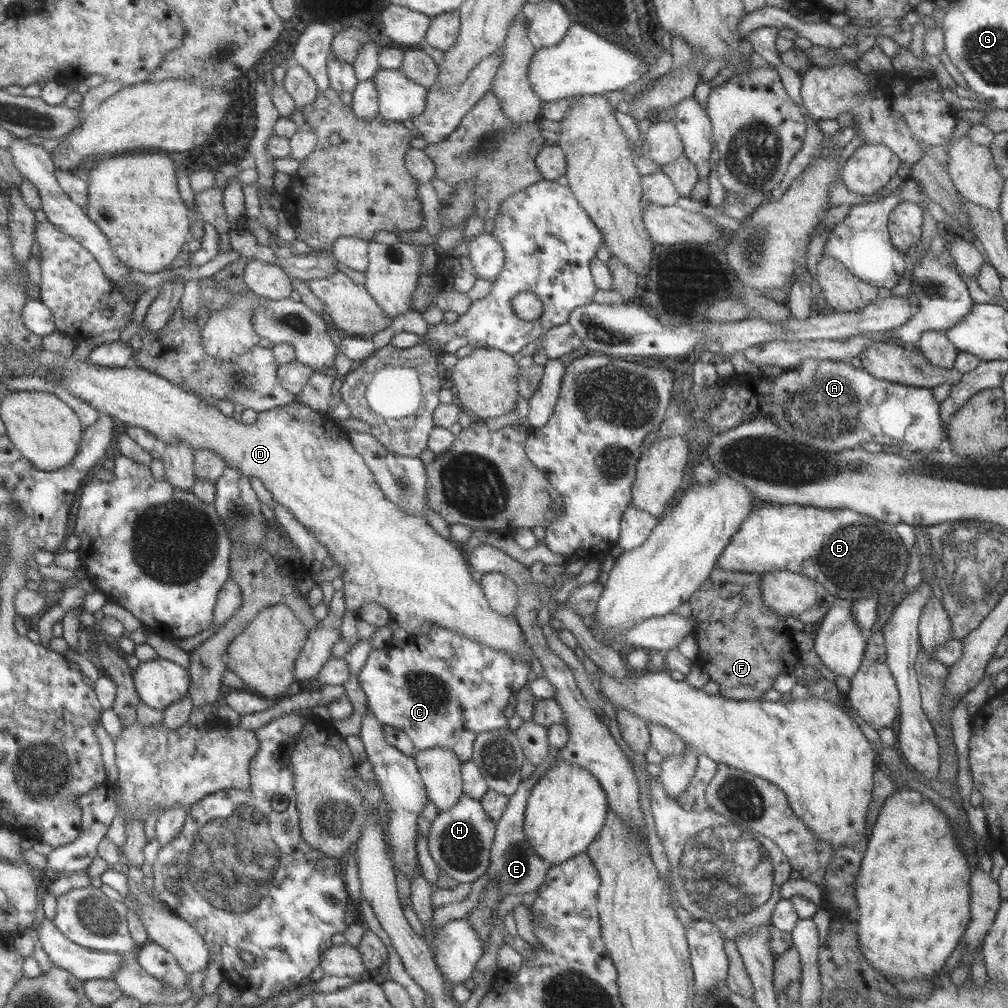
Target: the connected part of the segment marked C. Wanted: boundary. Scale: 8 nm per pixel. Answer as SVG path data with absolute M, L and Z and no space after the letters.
M431 625L429 631L418 635L419 642L409 642L403 648L388 646L371 649L357 674L358 684L364 692L367 708L382 724L404 732L417 750L441 747L452 750L459 762L471 757L477 734L496 728L509 729L503 710L507 698L528 680L529 665L513 658L509 653L494 651L486 644L461 636L442 626Z

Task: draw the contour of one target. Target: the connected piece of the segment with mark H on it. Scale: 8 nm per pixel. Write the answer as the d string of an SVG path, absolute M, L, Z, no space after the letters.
M465 793L449 810L438 812L427 832L427 847L431 859L442 873L457 883L475 883L489 868L489 850L493 843L496 824L485 812L481 803Z

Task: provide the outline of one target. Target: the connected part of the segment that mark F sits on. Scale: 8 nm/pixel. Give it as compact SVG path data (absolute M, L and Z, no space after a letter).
M715 567L710 576L689 597L691 616L695 623L696 643L698 644L699 664L705 668L711 682L718 686L717 695L737 701L762 700L764 693L771 689L777 674L786 672L785 664L779 656L789 656L791 634L781 615L773 612L761 600L760 577L758 574L726 571Z

